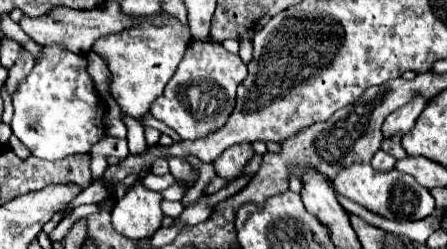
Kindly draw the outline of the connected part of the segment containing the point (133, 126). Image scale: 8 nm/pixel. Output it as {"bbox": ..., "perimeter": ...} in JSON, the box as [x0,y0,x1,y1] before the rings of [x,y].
{"bbox":[123,117,147,153],"perimeter":[[[123,117],[125,125],[127,125],[127,141],[129,141],[129,153],[143,153],[143,149],[147,149],[147,141],[143,135],[143,127],[139,125],[137,119],[131,117]]]}

